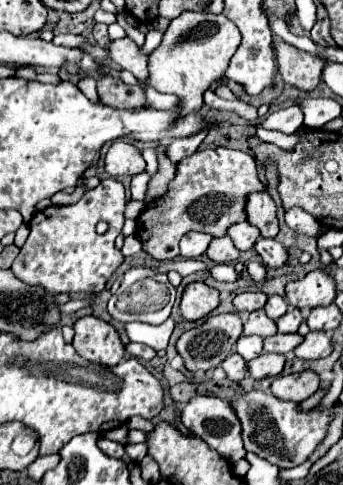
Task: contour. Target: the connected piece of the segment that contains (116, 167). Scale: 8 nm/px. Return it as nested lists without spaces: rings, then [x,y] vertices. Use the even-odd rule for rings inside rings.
[[[114,142],[106,154],[106,172],[110,176],[136,176],[144,170],[146,162],[136,146],[128,142]]]

